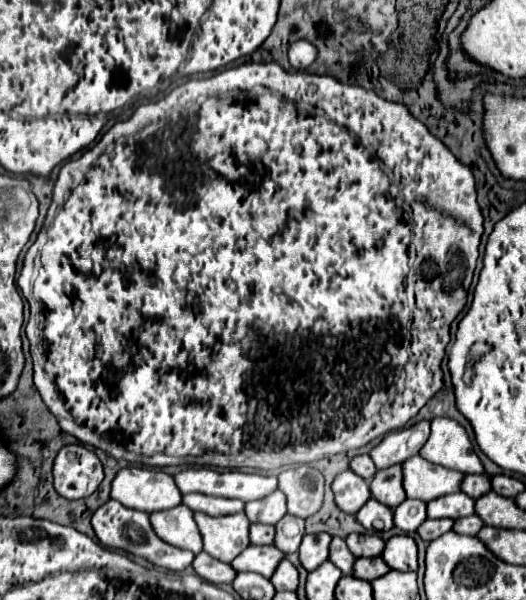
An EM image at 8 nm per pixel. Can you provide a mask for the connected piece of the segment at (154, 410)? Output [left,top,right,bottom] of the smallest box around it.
[18,62,484,470]

